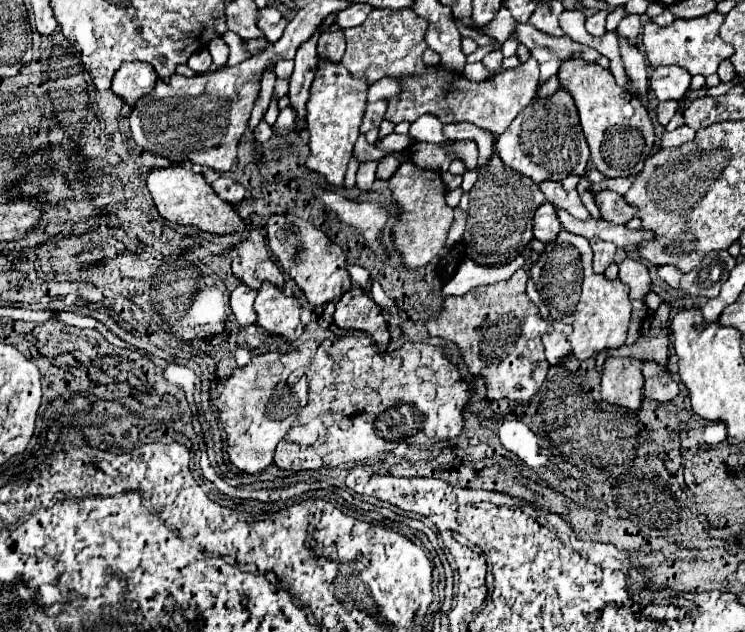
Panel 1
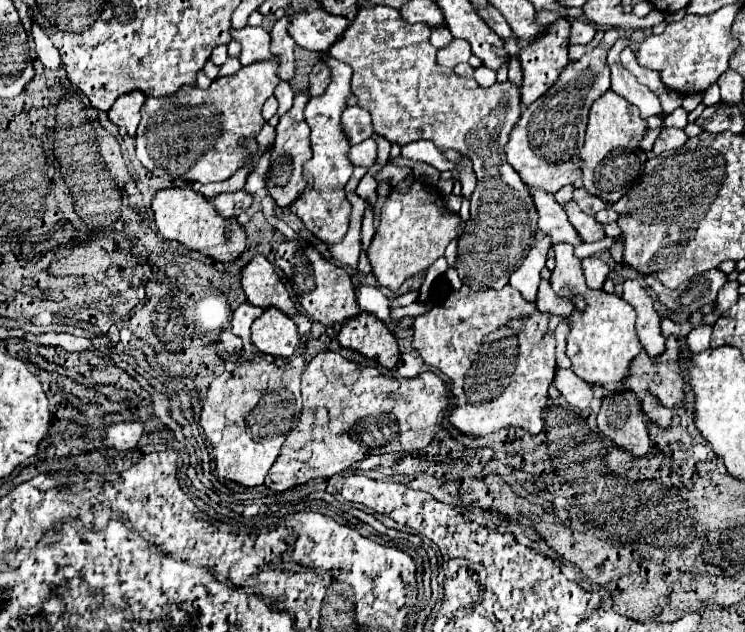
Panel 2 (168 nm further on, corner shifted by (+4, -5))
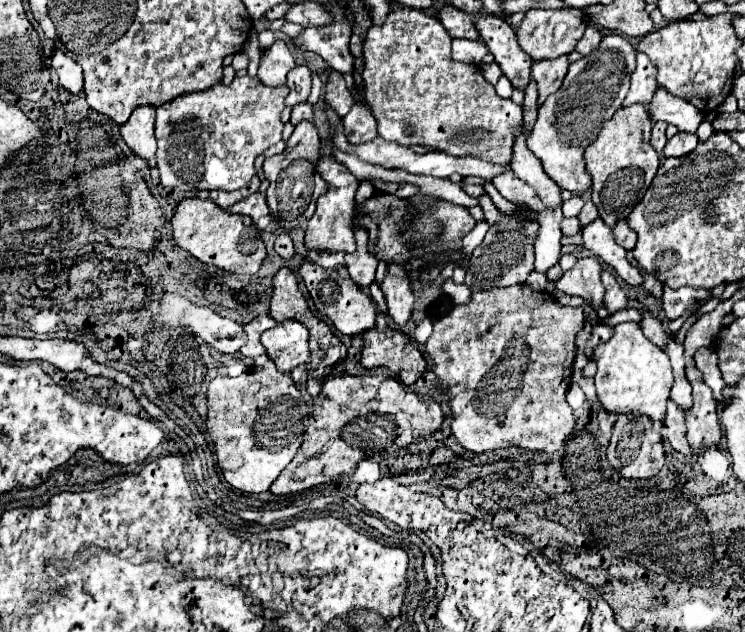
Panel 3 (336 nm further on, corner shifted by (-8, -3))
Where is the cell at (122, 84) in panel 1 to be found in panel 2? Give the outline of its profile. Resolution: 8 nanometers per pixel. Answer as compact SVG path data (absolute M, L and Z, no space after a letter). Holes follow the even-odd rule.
M136 90L136 94L124 94L124 98L116 100L112 110L108 112L108 118L112 124L116 124L120 130L124 130L128 136L136 136L136 128L140 122L140 108L144 104L144 94Z

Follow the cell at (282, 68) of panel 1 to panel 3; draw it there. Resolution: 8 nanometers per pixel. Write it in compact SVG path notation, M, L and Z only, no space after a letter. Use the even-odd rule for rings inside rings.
M304 102L304 104L296 104L296 108L292 108L292 124L298 124L302 120L314 120L312 116L312 104Z

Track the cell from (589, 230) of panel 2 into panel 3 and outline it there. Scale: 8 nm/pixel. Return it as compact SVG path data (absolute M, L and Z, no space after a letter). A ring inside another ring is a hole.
M596 218L594 222L586 224L582 228L582 242L584 248L588 248L594 256L602 258L606 264L610 264L620 278L624 278L628 284L638 286L642 284L642 274L634 266L630 266L626 258L626 250L616 244L612 228L604 224L602 218Z

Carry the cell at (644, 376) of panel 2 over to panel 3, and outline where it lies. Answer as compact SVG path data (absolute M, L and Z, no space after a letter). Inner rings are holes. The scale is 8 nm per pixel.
M686 352L686 378L692 384L692 408L686 412L686 426L688 426L688 442L694 452L716 446L720 442L722 430L718 424L716 414L716 398L708 384L704 382L704 374L694 364L694 352Z

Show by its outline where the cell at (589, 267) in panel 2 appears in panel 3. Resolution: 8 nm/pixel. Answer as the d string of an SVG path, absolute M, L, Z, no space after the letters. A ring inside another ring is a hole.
M602 270L600 276L602 276L602 284L604 284L604 288L606 288L604 306L608 308L608 312L612 314L612 312L616 312L616 310L626 308L628 300L626 300L626 294L624 294L622 286L620 286L618 280L616 280L616 276L614 276L612 272L608 272L608 270Z

